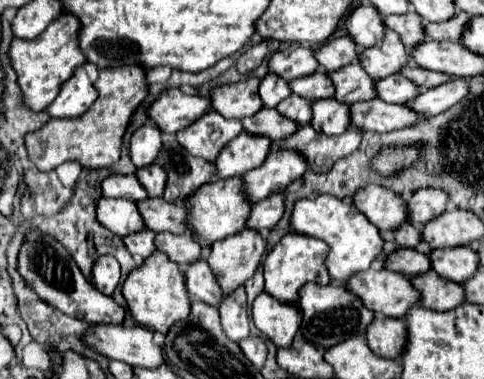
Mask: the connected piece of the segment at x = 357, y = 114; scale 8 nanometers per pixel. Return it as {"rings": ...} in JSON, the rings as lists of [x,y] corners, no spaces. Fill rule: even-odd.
{"rings":[[[379,98],[351,104],[349,114],[351,114],[351,124],[355,128],[371,130],[371,132],[391,132],[391,130],[407,128],[417,120],[421,120],[421,116],[415,114],[405,104],[387,104]]]}

